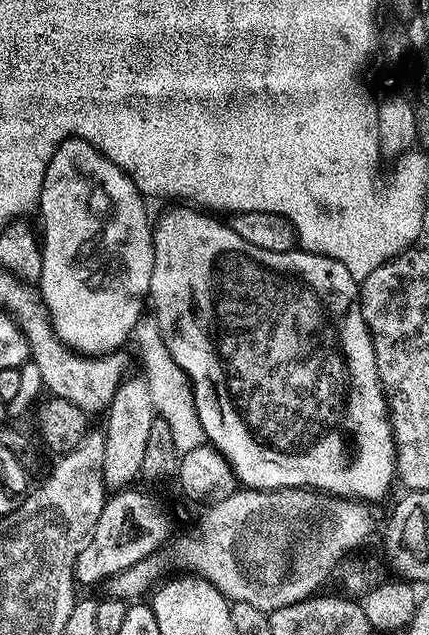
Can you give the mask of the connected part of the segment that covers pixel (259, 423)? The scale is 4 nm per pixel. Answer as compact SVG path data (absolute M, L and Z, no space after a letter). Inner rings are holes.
M173 204L173 205L170 205L170 206L173 206L173 207L171 207L171 208L170 208L170 210L169 210L169 211L167 211L167 212L166 212L166 214L165 214L165 215L163 215L163 216L162 216L162 218L161 218L161 219L159 219L159 220L158 220L158 222L157 222L157 219L156 219L156 222L155 222L155 225L154 225L154 226L153 226L153 271L152 271L152 272L151 272L151 284L150 284L150 285L149 285L149 298L150 298L150 299L151 299L151 310L152 310L152 313L153 313L153 314L155 314L155 315L156 315L156 316L157 316L157 318L158 318L158 322L159 322L159 332L161 332L161 333L162 333L162 338L163 338L163 341L164 341L164 343L165 343L165 344L166 344L166 346L167 346L167 350L168 350L168 352L169 352L169 353L170 353L170 354L171 354L171 356L172 356L172 357L173 357L173 358L174 358L174 360L175 360L175 362L176 362L176 364L178 364L178 365L179 365L179 366L180 366L180 368L181 368L181 369L183 369L183 371L185 371L185 373L186 373L186 376L188 376L188 378L189 378L189 381L190 381L190 382L192 382L192 385L193 385L193 392L194 392L194 404L195 404L195 406L196 406L196 408L197 408L197 410L198 410L198 418L199 418L199 422L201 422L201 424L202 424L202 428L203 428L203 432L204 432L204 433L205 433L205 437L206 437L206 439L207 439L207 442L208 442L208 445L210 445L210 446L212 446L212 447L213 447L213 448L214 448L214 449L216 449L216 450L217 450L217 451L219 451L219 452L220 452L220 453L222 453L222 455L224 455L224 457L226 457L226 459L227 459L227 461L228 461L228 462L229 462L229 464L230 464L230 466L231 466L231 467L232 467L232 469L233 469L233 472L234 472L234 475L235 475L235 476L236 476L236 478L237 478L237 480L238 480L238 483L240 483L240 485L241 485L241 486L242 486L242 487L245 487L245 488L248 488L248 489L251 489L251 490L274 490L274 489L281 489L281 488L282 488L282 487L284 487L284 486L299 486L299 487L302 487L302 488L314 488L314 489L317 489L317 490L320 490L320 491L322 491L322 492L326 492L326 493L329 493L329 494L336 494L336 495L338 495L338 496L346 496L346 497L357 497L357 498L360 498L360 499L363 499L363 500L370 500L370 499L369 499L369 498L381 498L381 497L383 497L383 496L384 496L384 494L385 494L385 493L387 493L387 492L388 492L388 490L389 490L389 485L391 485L391 484L392 484L392 485L394 485L394 482L395 482L395 471L396 471L396 469L397 469L397 456L396 456L396 453L395 453L395 447L394 447L394 445L393 445L393 425L391 425L391 423L389 423L389 420L388 420L388 416L389 416L389 408L388 408L388 406L386 406L386 404L385 404L385 394L384 394L384 393L383 393L383 392L382 392L382 391L381 391L381 381L380 381L380 380L379 380L379 376L378 376L378 375L377 375L377 361L376 361L376 360L375 360L375 348L374 348L374 347L373 347L373 337L371 337L371 336L370 336L370 335L369 335L369 329L368 329L368 328L367 328L367 324L366 324L366 323L365 323L365 321L364 321L364 320L363 320L363 316L362 316L362 315L361 315L361 300L360 300L360 297L359 297L359 284L358 284L358 283L357 283L357 281L355 281L355 279L354 279L354 278L353 278L353 277L352 277L352 276L351 276L351 272L347 272L347 268L343 268L343 264L339 264L339 260L331 260L331 259L330 259L330 258L328 258L328 257L327 257L327 256L319 256L319 255L318 255L318 254L312 254L312 252L311 252L311 251L309 251L309 250L303 250L303 249L300 249L300 248L294 248L294 249L291 249L291 250L289 250L289 251L285 251L285 252L269 252L269 251L264 251L264 250L263 250L263 249L262 249L262 248L257 248L257 247L256 247L256 246L254 246L254 245L252 245L252 244L249 244L249 243L248 243L248 242L246 242L246 240L243 240L243 237L241 237L241 236L239 236L239 235L237 235L237 234L236 234L236 233L235 233L235 232L234 232L234 230L233 230L233 229L232 229L232 227L231 227L231 226L230 226L230 225L229 225L229 224L226 224L226 223L225 223L225 222L224 222L224 224L223 224L223 223L221 223L221 222L220 222L220 220L219 220L219 219L217 219L217 218L220 218L220 217L217 217L217 216L214 216L214 215L213 215L213 214L212 214L212 213L209 213L209 212L202 212L202 211L201 211L201 210L200 210L200 209L197 209L197 208L194 208L194 207L193 207L193 206L192 206L192 205L189 205L189 204Z

